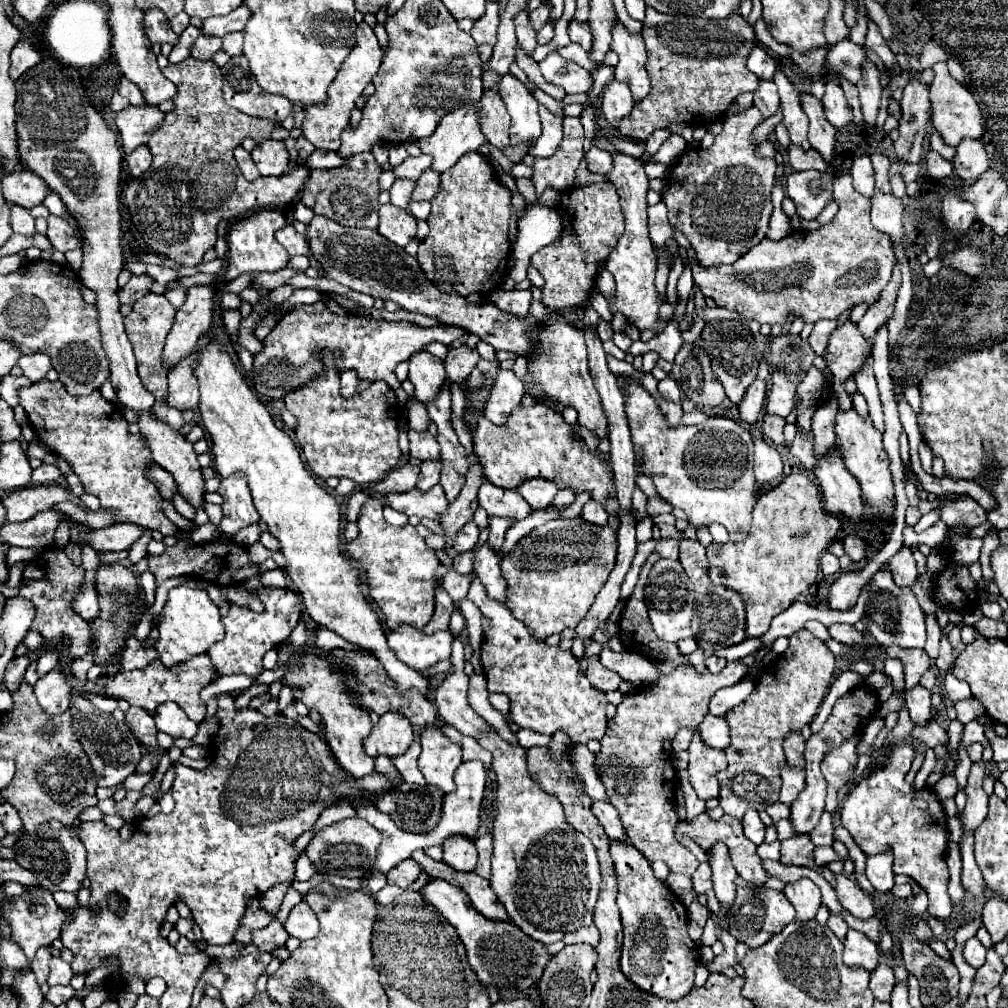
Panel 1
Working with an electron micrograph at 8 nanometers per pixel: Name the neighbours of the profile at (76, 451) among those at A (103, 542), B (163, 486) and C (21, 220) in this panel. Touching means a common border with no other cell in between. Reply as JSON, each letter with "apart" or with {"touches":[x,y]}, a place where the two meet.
{"A":{"touches":[129,522]},"B":{"touches":[153,481]},"C":"apart"}

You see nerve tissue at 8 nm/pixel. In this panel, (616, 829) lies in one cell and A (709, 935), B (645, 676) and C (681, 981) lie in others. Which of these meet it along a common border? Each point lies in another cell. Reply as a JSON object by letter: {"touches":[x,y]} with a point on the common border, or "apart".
{"A":"apart","B":"apart","C":{"touches":[618,841]}}

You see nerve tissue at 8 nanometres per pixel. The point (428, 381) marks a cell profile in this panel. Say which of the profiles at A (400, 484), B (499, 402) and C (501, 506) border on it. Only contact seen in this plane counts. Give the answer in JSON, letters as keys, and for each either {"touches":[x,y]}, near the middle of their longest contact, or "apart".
{"A":"apart","B":"apart","C":"apart"}

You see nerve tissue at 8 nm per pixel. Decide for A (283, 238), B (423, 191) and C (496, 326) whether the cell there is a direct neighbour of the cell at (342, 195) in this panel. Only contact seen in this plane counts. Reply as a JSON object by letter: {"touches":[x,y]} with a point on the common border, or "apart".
{"A":"apart","B":"apart","C":{"touches":[344,224]}}

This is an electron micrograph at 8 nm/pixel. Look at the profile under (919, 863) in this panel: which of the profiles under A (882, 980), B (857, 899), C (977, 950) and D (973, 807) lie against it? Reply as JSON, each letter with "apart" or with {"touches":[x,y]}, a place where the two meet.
{"A":"apart","B":"apart","C":"apart","D":{"touches":[943,809]}}

